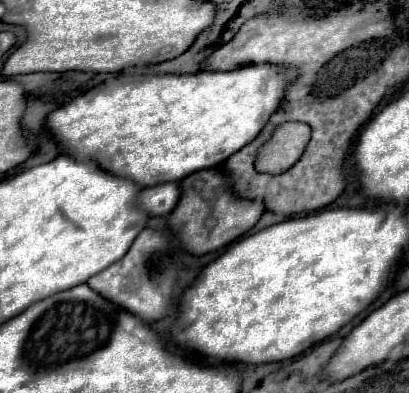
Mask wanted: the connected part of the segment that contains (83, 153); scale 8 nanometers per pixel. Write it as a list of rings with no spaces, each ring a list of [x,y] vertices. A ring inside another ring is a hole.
[[[246,64],[240,70],[194,74],[116,76],[46,120],[62,152],[76,158],[94,158],[110,174],[130,178],[140,186],[180,182],[186,176],[224,164],[234,152],[252,142],[284,100],[284,86],[296,70]]]

